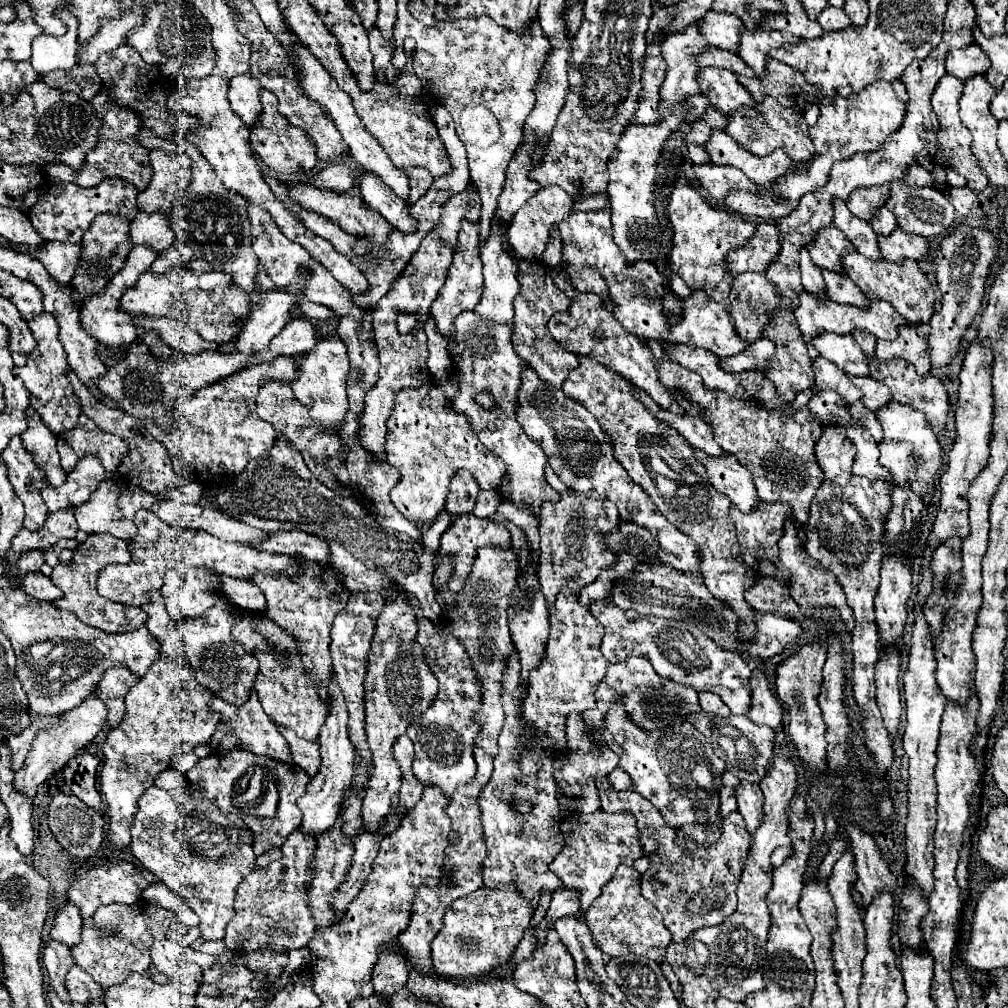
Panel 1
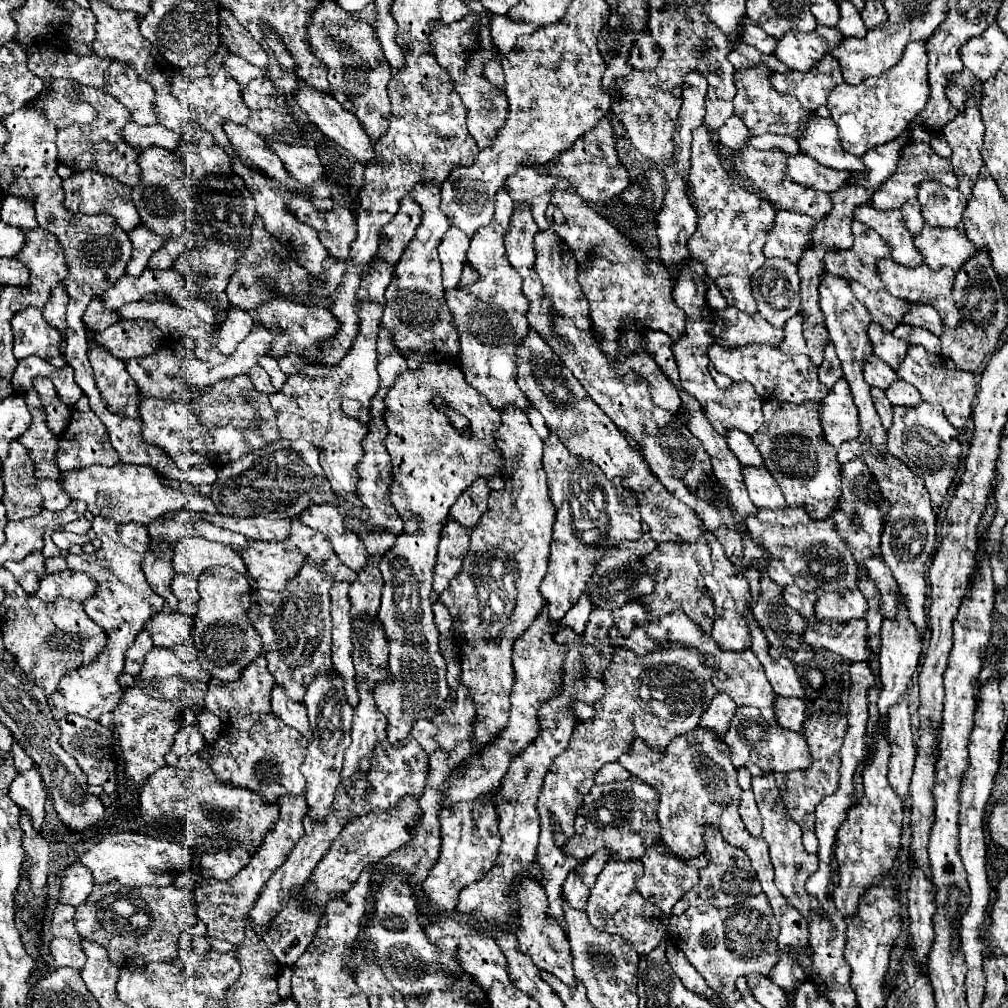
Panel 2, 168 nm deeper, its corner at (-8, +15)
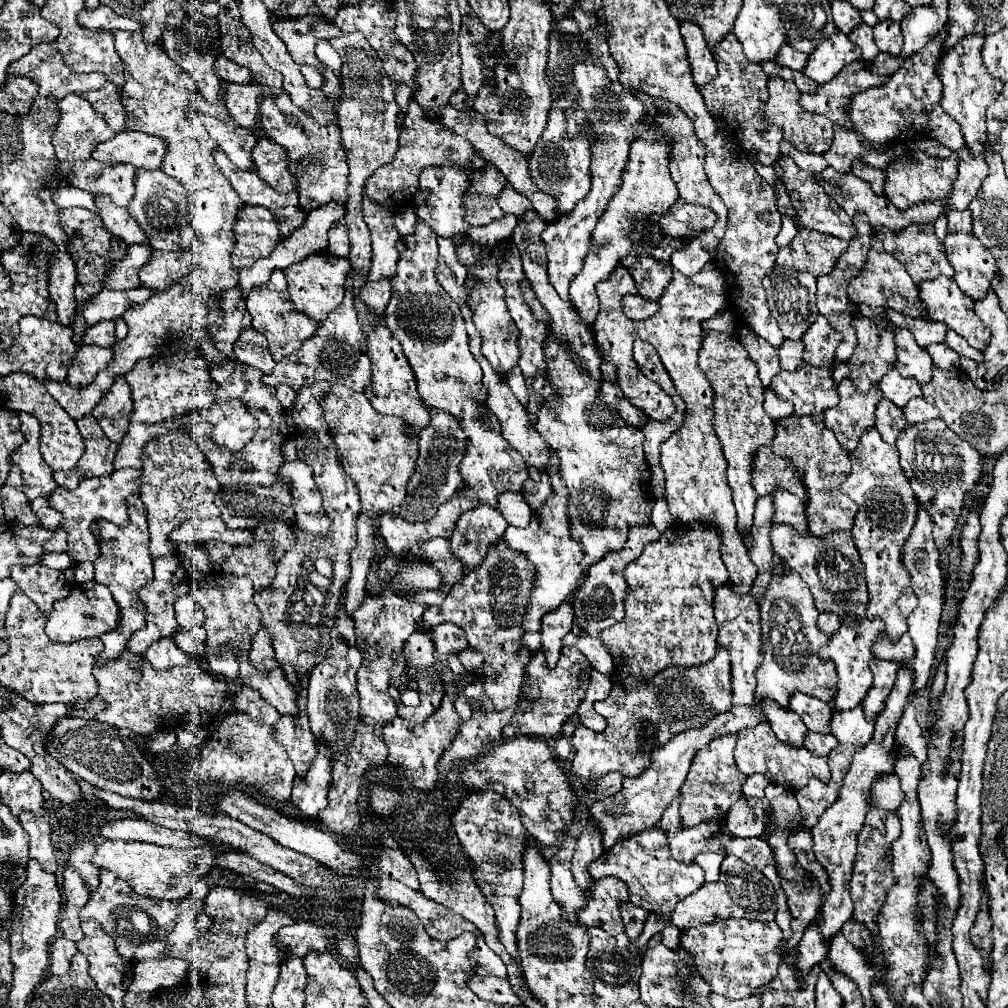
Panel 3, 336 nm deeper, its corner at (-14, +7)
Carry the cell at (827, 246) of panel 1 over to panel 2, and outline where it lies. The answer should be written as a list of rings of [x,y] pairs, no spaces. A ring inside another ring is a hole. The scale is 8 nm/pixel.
[[[853,221],[853,237],[855,237],[853,249],[845,253],[825,255],[827,271],[833,273],[835,277],[859,281],[871,291],[885,289],[883,281],[877,275],[877,261],[891,257],[887,243],[879,237],[877,231],[859,221]]]

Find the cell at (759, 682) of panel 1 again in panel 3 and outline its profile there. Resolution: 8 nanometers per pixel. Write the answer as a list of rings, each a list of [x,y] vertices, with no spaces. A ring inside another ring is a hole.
[[[807,731],[805,747],[815,755],[827,755],[831,749],[837,747],[837,739],[831,733],[813,733]]]

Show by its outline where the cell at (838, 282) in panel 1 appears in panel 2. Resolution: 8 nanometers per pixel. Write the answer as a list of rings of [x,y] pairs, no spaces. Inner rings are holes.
[[[857,281],[849,283],[853,289],[853,295],[857,295],[859,301],[865,303],[869,309],[873,321],[881,323],[885,331],[893,331],[897,325],[903,323],[903,315],[909,311],[909,305],[885,291],[869,291]]]

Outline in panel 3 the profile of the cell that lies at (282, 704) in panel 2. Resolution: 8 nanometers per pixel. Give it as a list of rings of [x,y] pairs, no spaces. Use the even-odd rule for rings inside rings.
[[[247,653],[239,655],[239,673],[245,685],[257,689],[261,697],[271,703],[281,715],[297,717],[299,713],[299,703],[297,703],[297,693],[293,685],[287,681],[283,671],[277,667],[273,671],[257,671],[251,667]]]

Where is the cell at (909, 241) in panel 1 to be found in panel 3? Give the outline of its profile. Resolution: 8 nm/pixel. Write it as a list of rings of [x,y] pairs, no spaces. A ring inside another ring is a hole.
[[[949,233],[943,241],[949,265],[955,269],[955,283],[971,299],[983,299],[991,289],[997,265],[989,249],[983,249],[971,233]]]

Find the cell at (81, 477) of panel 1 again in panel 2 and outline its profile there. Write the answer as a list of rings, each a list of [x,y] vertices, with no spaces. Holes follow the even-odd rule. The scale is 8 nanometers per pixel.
[[[45,479],[45,481],[37,481],[35,487],[43,495],[43,507],[49,511],[61,511],[71,503],[69,497],[65,497],[65,491],[61,489],[59,481]]]

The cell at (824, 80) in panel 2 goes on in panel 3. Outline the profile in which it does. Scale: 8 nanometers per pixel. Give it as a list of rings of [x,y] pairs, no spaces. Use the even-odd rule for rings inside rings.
[[[853,61],[847,65],[847,69],[839,71],[835,75],[835,81],[827,81],[823,85],[817,85],[815,93],[803,93],[801,105],[803,109],[811,113],[825,115],[833,123],[851,129],[851,123],[847,121],[845,107],[849,97],[853,97],[859,91],[865,91],[869,87],[881,85],[887,77],[873,75],[867,67],[867,61]]]

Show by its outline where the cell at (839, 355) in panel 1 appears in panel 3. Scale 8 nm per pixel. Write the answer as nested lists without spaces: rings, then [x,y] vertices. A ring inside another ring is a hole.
[[[893,329],[895,333],[895,355],[897,355],[897,365],[895,369],[903,377],[915,377],[921,385],[931,381],[931,371],[933,371],[933,361],[931,355],[915,343],[911,333],[907,329]]]

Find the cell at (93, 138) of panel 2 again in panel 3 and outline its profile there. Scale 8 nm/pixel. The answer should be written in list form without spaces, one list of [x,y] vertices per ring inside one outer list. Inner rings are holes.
[[[69,93],[67,97],[63,97],[59,101],[59,109],[61,109],[61,121],[59,121],[57,131],[53,133],[53,147],[55,147],[59,165],[61,165],[63,179],[93,195],[95,193],[109,195],[117,205],[127,207],[135,193],[135,171],[137,169],[133,165],[107,165],[91,157],[91,153],[95,151],[99,143],[115,137],[115,131],[109,129],[101,113],[95,113],[89,101],[85,101],[83,97],[75,93]]]

